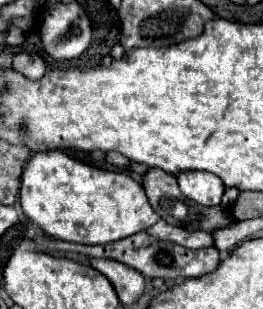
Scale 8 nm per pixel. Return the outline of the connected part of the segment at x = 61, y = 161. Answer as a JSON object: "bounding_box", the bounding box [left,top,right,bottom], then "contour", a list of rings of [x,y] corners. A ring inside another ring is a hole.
{"bounding_box":[20,151,158,245],"contour":[[[62,151],[48,155],[34,153],[22,171],[20,183],[24,215],[54,239],[82,245],[112,243],[146,231],[158,219],[146,199],[144,187],[130,175],[80,163]]]}

